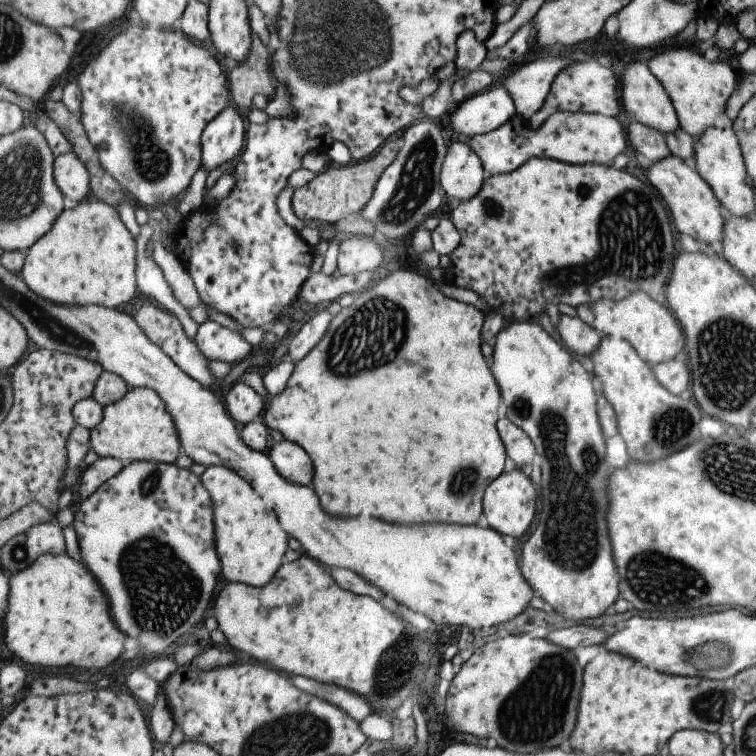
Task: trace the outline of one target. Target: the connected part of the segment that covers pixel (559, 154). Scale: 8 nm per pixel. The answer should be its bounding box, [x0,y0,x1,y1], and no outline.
[469,111,628,175]

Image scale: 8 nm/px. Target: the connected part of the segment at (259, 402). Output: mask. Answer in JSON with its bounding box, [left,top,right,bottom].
[225,380,267,427]

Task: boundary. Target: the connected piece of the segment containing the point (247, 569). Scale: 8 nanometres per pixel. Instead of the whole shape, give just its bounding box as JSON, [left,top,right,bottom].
[202,466,289,586]

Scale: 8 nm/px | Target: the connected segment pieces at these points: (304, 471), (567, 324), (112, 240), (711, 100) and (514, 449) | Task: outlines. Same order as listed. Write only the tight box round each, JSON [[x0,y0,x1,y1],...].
[[268,439,313,486],[556,314,603,362],[24,195,138,308],[647,47,738,142],[498,416,538,471]]

